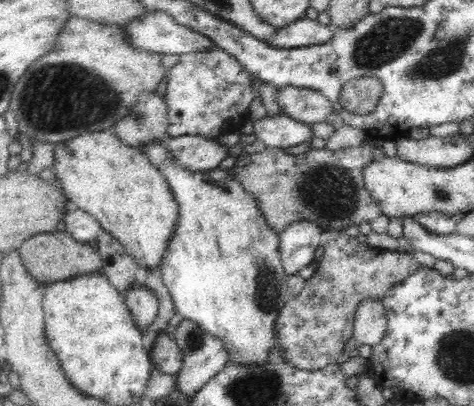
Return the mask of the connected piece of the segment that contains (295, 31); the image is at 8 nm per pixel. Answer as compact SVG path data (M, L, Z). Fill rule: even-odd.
M309 18L299 19L289 23L287 26L276 31L270 39L266 39L266 44L272 48L294 49L328 43L334 35L334 28L318 23L318 20Z

